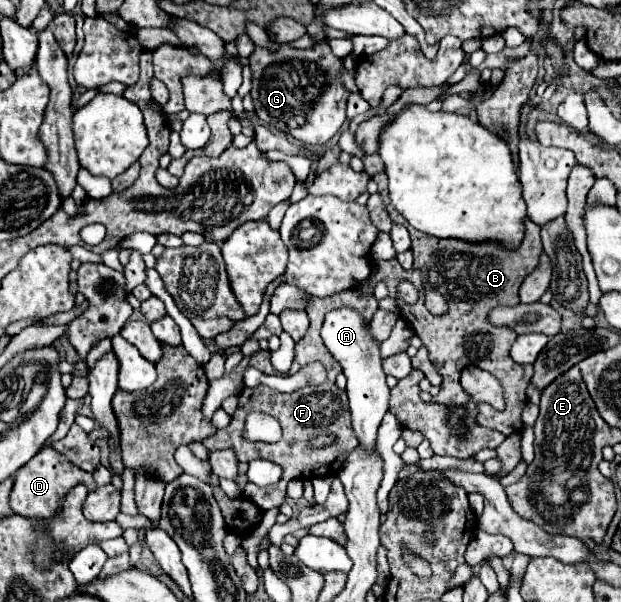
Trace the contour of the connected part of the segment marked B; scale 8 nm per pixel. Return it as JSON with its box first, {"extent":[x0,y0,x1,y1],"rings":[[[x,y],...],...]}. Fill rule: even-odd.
{"extent":[372,172,542,436],"rings":[[[384,172],[376,174],[372,180],[378,184],[378,190],[384,198],[384,204],[386,204],[386,210],[388,210],[392,222],[404,224],[410,232],[410,238],[412,238],[414,268],[410,272],[396,270],[396,274],[388,274],[386,284],[388,284],[390,294],[396,298],[396,304],[398,304],[404,320],[408,324],[412,324],[412,330],[428,348],[432,364],[436,366],[436,370],[444,378],[438,396],[434,396],[430,402],[464,404],[464,392],[460,386],[460,372],[466,366],[478,366],[478,368],[484,368],[486,372],[490,372],[502,384],[504,398],[506,398],[506,410],[500,412],[500,424],[490,424],[490,416],[476,418],[478,424],[498,430],[504,436],[520,432],[524,428],[520,414],[528,402],[526,388],[532,378],[532,366],[514,364],[514,360],[508,356],[514,340],[508,340],[508,330],[500,332],[500,328],[494,328],[486,320],[486,312],[490,312],[490,308],[498,306],[498,304],[506,304],[506,306],[518,304],[520,284],[524,282],[526,274],[530,274],[538,266],[538,260],[542,254],[540,228],[534,222],[526,220],[526,236],[524,236],[520,248],[514,252],[506,252],[498,244],[464,244],[464,240],[438,240],[438,238],[432,238],[428,234],[418,232],[416,228],[412,228],[404,220],[404,216],[400,216],[394,210],[394,206],[390,204],[390,198],[388,198],[388,176]],[[426,266],[428,266],[432,284],[444,296],[450,296],[450,312],[444,316],[432,316],[424,306],[424,286],[422,286],[420,278],[422,278],[422,268],[426,268]],[[400,280],[408,280],[418,288],[420,298],[416,304],[400,304],[400,298],[398,298],[398,282]]]}

